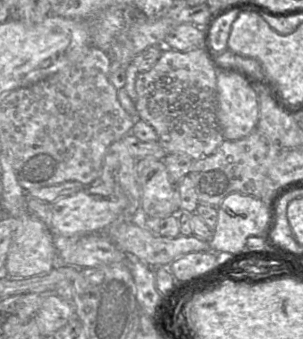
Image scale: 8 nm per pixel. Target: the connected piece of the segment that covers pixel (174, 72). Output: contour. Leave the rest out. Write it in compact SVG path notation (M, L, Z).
M163 45L156 64L149 71L138 73L135 89L135 106L140 119L155 129L158 143L168 153L184 153L192 160L198 160L212 154L226 140L217 119L217 71L201 46L178 51Z

